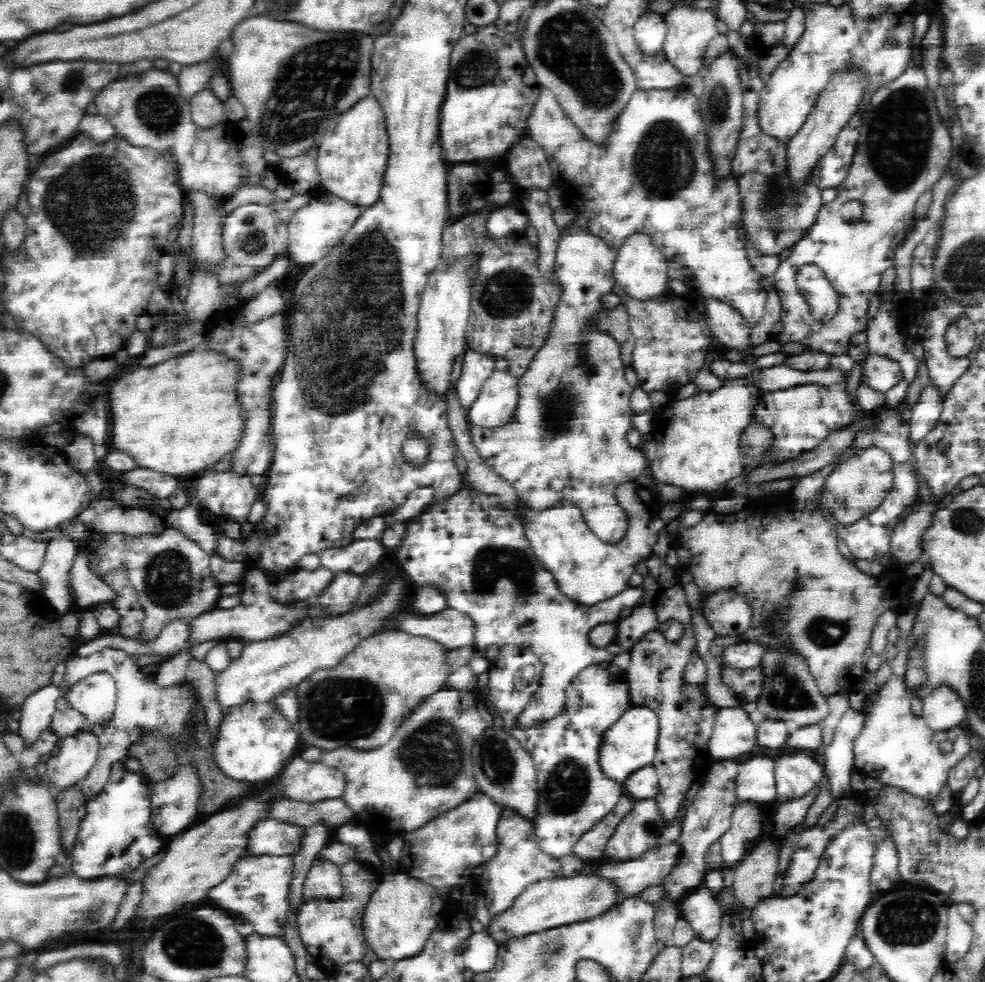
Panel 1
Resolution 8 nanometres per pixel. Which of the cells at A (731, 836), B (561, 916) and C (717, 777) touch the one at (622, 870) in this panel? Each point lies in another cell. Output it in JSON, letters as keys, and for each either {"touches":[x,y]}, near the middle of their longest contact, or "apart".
{"A":"apart","B":{"touches":[613,882]},"C":{"touches":[676,863]}}

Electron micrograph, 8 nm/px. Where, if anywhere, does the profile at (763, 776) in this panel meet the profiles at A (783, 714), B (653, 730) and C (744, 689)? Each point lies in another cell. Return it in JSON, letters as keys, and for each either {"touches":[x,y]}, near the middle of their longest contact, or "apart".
{"A":"apart","B":"apart","C":"apart"}

